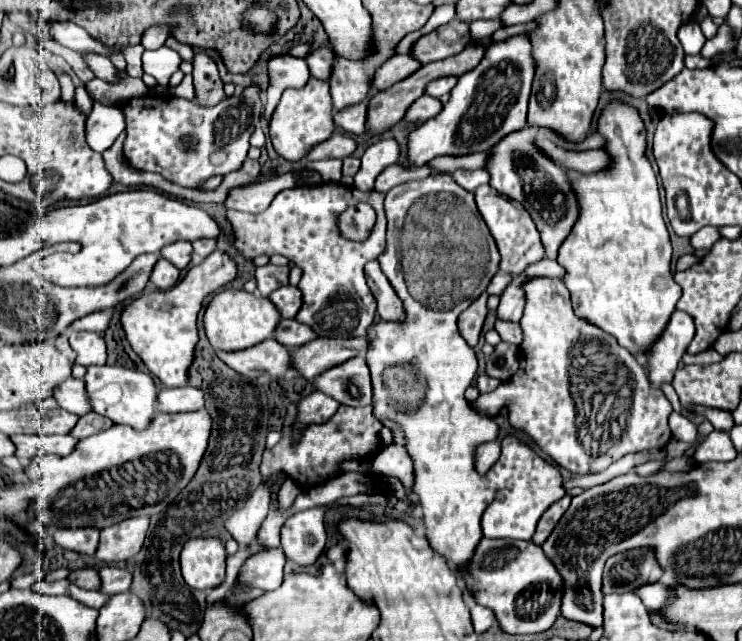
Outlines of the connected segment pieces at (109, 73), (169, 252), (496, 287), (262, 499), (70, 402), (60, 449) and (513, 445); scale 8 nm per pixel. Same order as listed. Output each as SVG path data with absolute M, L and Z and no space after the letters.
M82 54L88 68L94 72L96 78L102 78L106 82L116 82L118 80L118 74L116 74L116 68L114 64L106 58L106 56L100 56L100 54Z
M172 242L172 246L164 246L162 256L172 262L176 268L186 268L192 258L192 244L190 242Z
M497 273L491 280L486 292L488 295L498 295L500 296L506 288L506 286L512 281L512 276L509 274Z
M260 484L246 500L246 504L226 520L226 530L238 544L250 544L256 538L256 532L268 514L270 500L272 500L270 486Z
M76 378L64 380L60 386L56 386L56 390L52 390L52 398L56 398L60 408L72 414L82 416L90 412L90 404L84 390L84 380L76 380Z
M16 434L12 436L12 444L16 446L18 458L34 458L42 454L60 454L66 456L74 450L76 438L72 436L32 436L32 434Z
M508 436L502 440L500 460L486 472L486 478L496 486L496 498L482 516L482 532L486 538L516 538L530 540L542 512L564 496L562 476L558 468L536 456L526 444Z

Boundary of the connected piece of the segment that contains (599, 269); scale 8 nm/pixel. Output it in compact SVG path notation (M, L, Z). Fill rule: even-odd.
M612 100L602 108L596 130L606 140L602 148L610 156L610 164L596 174L564 170L568 174L568 180L572 182L572 192L576 194L580 214L576 218L576 226L572 226L568 238L560 246L558 262L566 268L564 284L570 290L574 312L596 324L604 332L616 336L618 344L630 350L636 358L644 358L648 346L662 334L666 322L670 320L670 314L674 312L682 290L672 280L670 272L672 246L662 218L656 174L646 156L646 126L640 118L638 108ZM658 276L666 278L666 288L654 286L654 280Z

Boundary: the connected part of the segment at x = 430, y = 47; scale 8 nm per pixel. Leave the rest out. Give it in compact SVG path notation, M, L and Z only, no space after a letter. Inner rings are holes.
M452 20L444 26L438 26L430 34L420 36L412 44L410 52L420 64L428 64L458 54L468 46L468 42L470 42L468 24L460 20Z

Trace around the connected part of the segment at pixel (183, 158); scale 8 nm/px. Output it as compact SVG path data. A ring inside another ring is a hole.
M250 86L246 92L242 92L240 98L224 98L216 106L200 106L196 102L176 98L176 96L140 96L132 98L126 104L122 104L122 112L126 116L126 140L124 140L124 156L136 170L144 172L156 172L162 174L168 182L174 182L184 188L196 188L218 174L228 174L232 170L238 170L246 158L246 152L250 148L248 138L258 126L260 114L264 106L260 102L260 90L256 86Z

